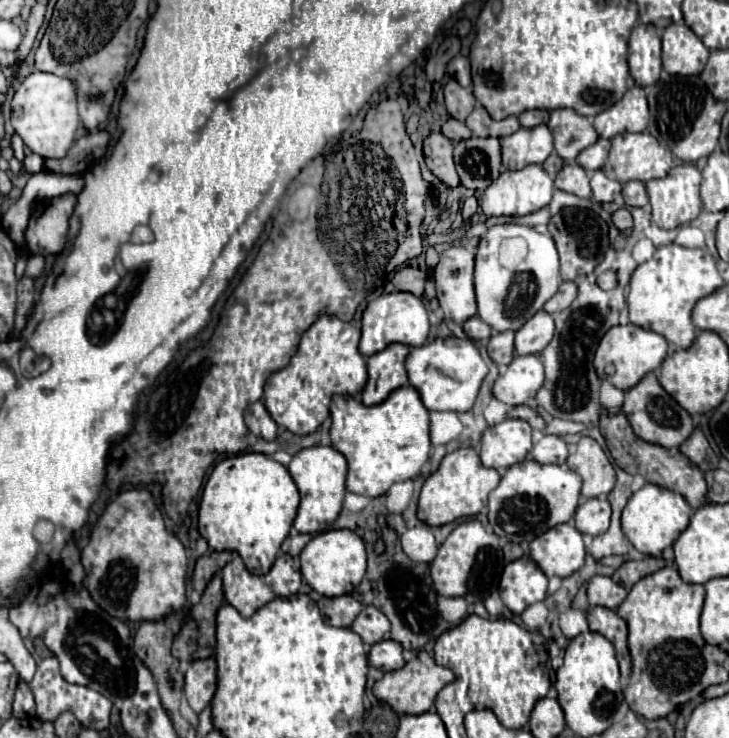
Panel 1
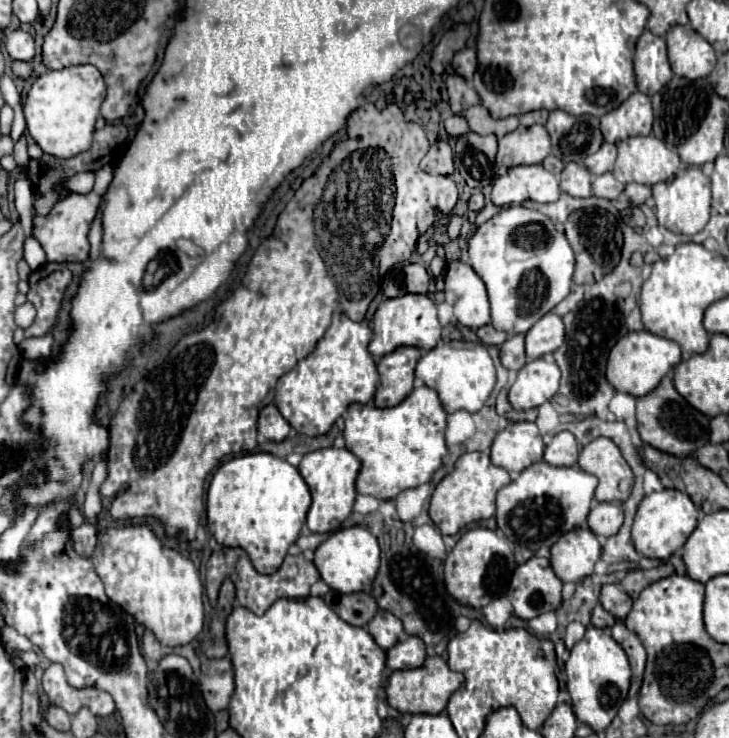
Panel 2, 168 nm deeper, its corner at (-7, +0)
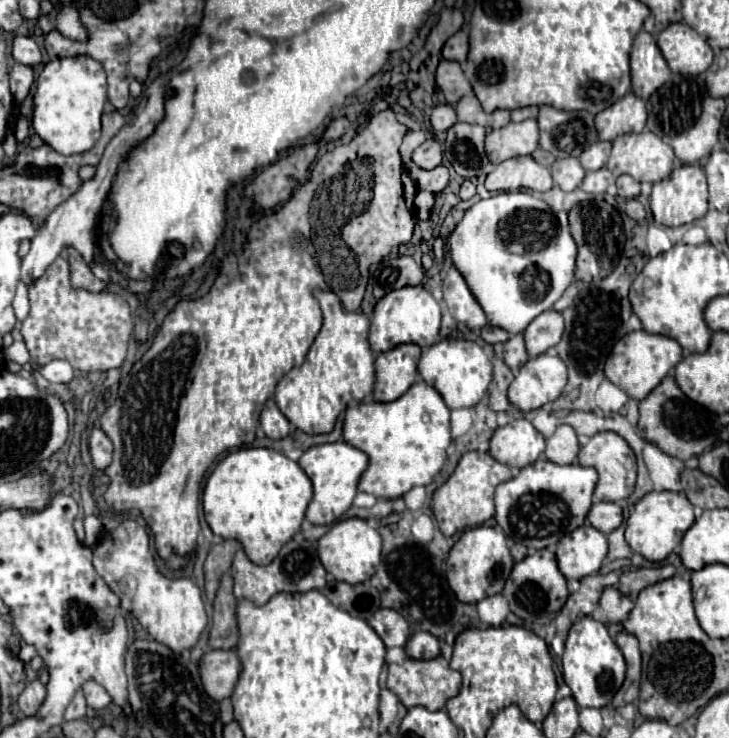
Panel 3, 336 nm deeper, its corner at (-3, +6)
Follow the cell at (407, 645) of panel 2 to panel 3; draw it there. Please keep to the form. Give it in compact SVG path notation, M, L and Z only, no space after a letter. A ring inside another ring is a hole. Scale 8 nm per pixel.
M417 631L405 643L405 653L411 659L435 659L439 655L439 639L427 631Z

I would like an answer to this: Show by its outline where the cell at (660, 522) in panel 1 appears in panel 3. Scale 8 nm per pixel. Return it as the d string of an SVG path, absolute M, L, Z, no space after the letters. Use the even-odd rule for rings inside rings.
M651 491L649 495L641 497L629 519L627 519L627 529L625 529L625 539L629 547L643 555L649 561L663 561L667 555L681 543L683 533L693 525L695 515L693 515L693 505L691 501L677 493L677 491Z

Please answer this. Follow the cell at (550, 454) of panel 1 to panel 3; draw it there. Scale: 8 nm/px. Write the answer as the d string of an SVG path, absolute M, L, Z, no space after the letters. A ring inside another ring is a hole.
M559 425L553 437L547 439L547 447L545 447L547 459L559 465L571 465L577 459L577 453L579 453L579 443L573 427Z

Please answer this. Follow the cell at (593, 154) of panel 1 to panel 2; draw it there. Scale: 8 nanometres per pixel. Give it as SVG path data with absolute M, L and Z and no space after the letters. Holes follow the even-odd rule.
M603 143L601 149L585 159L585 167L591 175L603 175L607 171L613 171L617 159L617 147L613 143Z

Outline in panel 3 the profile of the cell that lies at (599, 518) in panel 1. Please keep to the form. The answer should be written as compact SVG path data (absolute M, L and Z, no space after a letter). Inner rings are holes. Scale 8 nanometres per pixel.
M599 501L591 507L589 515L587 515L587 521L597 527L601 533L609 535L611 531L615 531L621 521L623 521L623 515L621 515L621 507L617 503L605 503L605 501Z

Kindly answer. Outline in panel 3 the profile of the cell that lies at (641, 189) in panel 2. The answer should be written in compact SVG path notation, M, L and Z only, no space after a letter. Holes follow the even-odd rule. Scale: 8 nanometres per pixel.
M619 175L617 177L617 189L619 189L619 195L625 199L635 199L641 193L639 181L635 181L631 175Z

